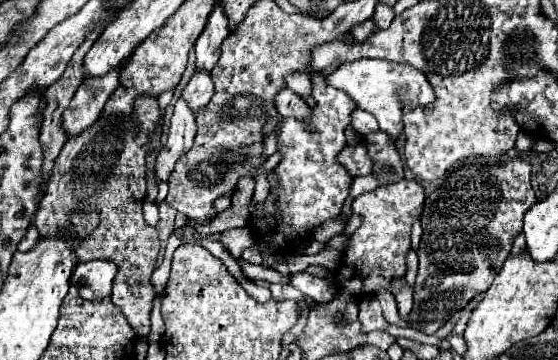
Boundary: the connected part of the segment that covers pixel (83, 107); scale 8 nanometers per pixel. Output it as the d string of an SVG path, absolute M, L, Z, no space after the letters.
M115 68L115 72L109 72L105 76L83 80L69 108L63 114L63 128L67 132L67 138L81 134L101 116L105 102L111 98L111 92L117 86L119 86L119 68Z

